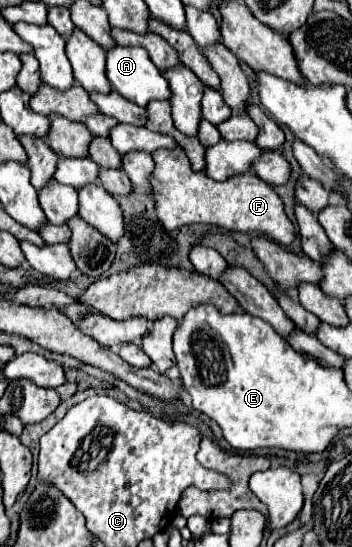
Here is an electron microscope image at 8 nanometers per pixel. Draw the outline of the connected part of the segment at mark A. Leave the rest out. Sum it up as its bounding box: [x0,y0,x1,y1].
[106,46,170,106]

